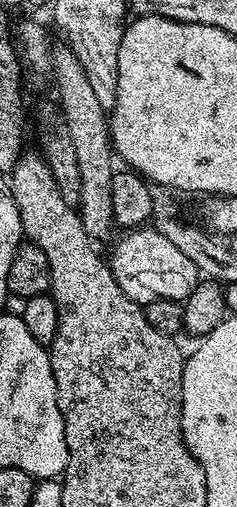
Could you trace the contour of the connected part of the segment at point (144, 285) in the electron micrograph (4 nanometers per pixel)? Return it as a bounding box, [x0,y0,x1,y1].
[110,226,198,306]

